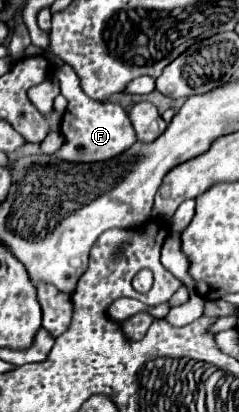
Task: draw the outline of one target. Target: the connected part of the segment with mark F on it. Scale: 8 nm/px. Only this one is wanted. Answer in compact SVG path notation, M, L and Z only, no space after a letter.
M67 64L55 70L55 76L61 82L61 94L69 100L69 106L61 120L61 132L65 136L65 144L55 154L57 158L69 160L69 162L101 162L101 160L115 158L117 154L121 154L123 150L127 150L137 142L129 116L119 104L103 104L99 100L89 98L81 90L77 74Z

